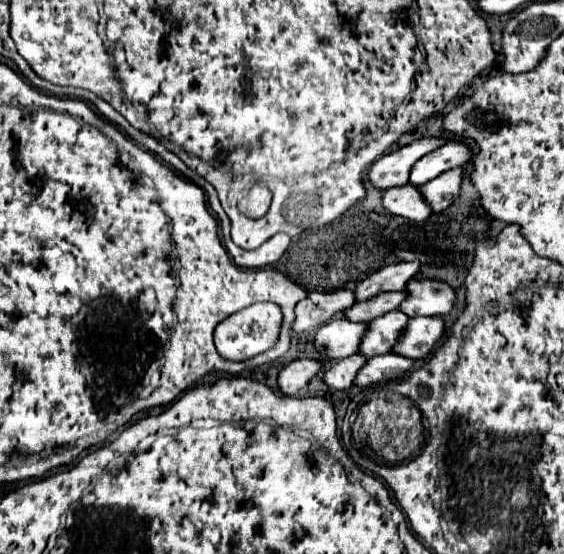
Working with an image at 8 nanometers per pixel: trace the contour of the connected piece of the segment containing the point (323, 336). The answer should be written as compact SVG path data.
M335 318L317 330L315 342L327 348L327 358L341 360L359 352L359 340L363 340L363 332L367 332L367 322Z

